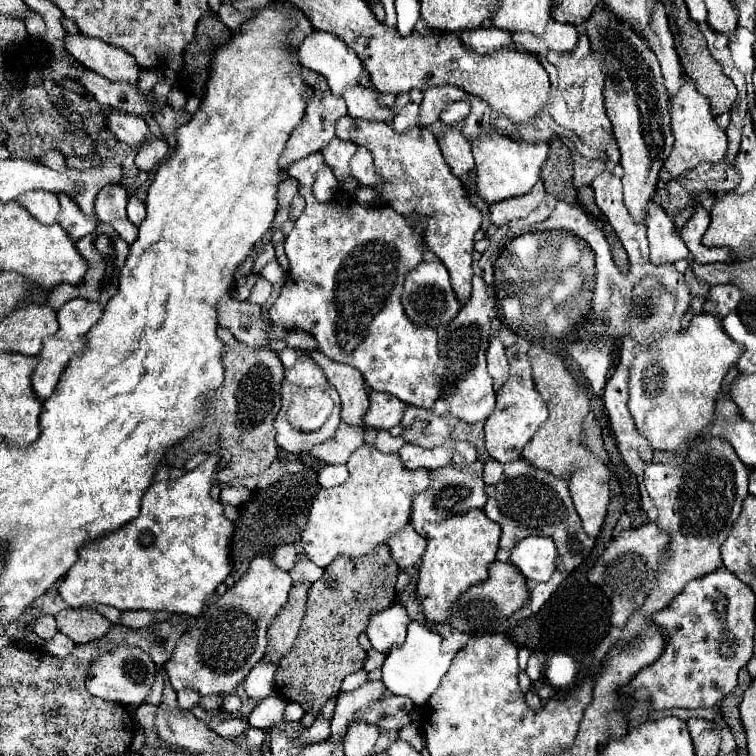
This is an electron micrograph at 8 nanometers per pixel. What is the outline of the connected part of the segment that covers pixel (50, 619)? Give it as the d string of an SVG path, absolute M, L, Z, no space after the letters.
M43 615L43 617L39 617L37 623L35 623L35 633L37 633L39 637L43 637L45 641L51 639L51 637L57 633L57 621L55 621L55 617L53 617L53 615Z

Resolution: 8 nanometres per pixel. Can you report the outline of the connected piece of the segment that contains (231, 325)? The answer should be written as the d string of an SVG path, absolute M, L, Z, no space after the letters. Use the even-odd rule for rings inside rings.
M223 297L217 309L219 325L229 329L241 343L247 343L251 347L273 345L259 305L253 305L249 301L237 301L233 297Z

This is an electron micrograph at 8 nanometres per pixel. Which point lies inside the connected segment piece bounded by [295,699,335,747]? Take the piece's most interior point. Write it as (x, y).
(319, 730)

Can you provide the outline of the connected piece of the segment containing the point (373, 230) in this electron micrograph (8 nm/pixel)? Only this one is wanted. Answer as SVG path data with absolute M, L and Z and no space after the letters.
M315 151L313 155L289 165L287 173L299 179L299 193L307 205L301 217L295 221L293 231L285 237L289 273L279 297L267 309L269 319L273 325L285 327L287 331L301 329L311 333L317 339L317 349L321 349L333 361L357 367L373 391L385 391L399 397L403 403L431 409L439 399L437 375L433 373L439 359L435 329L443 325L449 315L457 315L461 309L461 303L449 283L449 273L441 261L423 261L423 221L417 227L411 227L409 219L391 207L363 207L353 195L347 193L339 193L327 203L319 203L313 197L311 187L317 171L323 165L325 159L321 151Z

